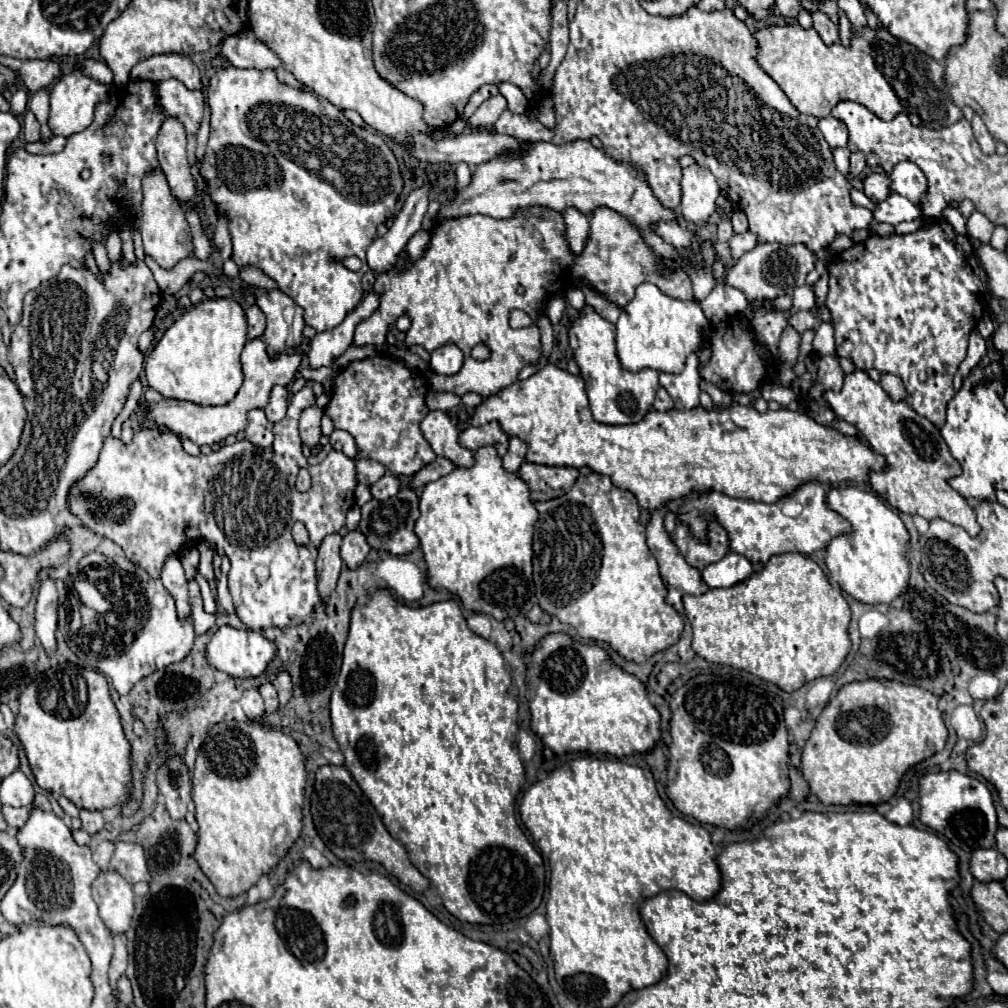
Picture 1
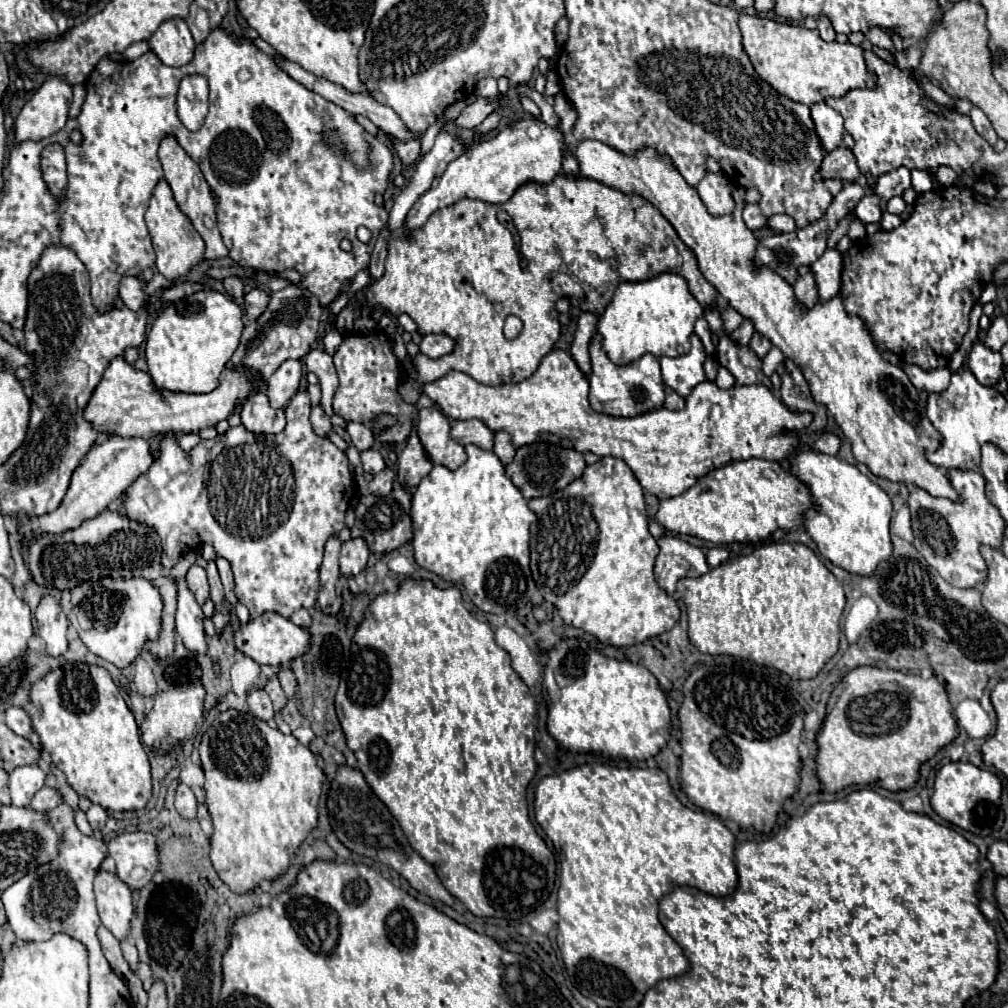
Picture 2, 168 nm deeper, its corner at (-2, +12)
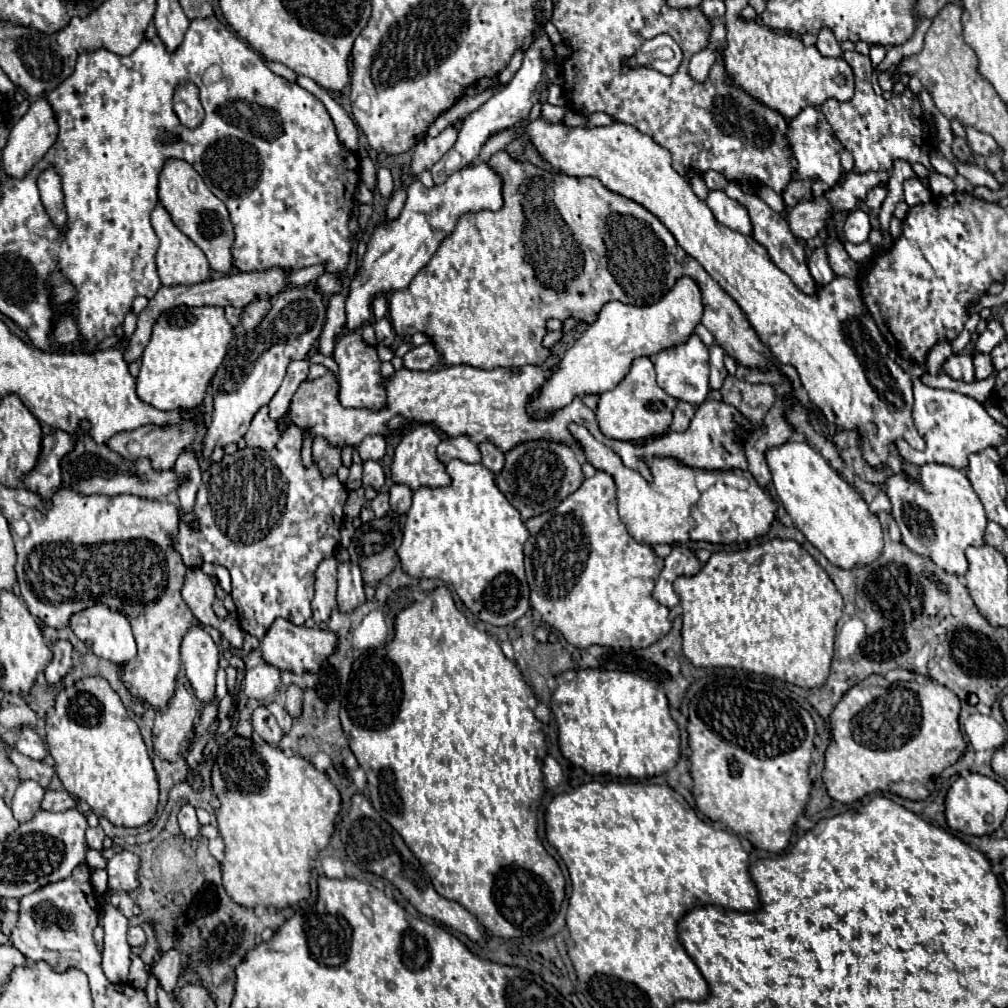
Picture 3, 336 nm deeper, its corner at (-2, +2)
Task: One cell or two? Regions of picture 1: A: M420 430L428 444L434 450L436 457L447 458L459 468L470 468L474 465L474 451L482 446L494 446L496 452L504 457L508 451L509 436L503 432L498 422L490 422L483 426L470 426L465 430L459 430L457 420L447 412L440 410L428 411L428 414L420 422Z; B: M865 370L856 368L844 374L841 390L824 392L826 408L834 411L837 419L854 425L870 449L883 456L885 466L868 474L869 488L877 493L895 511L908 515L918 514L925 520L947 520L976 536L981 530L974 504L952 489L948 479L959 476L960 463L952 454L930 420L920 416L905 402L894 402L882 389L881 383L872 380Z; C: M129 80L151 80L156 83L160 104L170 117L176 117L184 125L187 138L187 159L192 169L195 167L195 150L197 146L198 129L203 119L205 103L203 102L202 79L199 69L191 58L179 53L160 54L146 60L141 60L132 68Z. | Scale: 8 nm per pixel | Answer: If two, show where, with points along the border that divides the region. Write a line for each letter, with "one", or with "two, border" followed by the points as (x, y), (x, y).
A: two, border (461, 431), (458, 434), (458, 442), (473, 451)
B: one
C: two, border (156, 83), (161, 79), (174, 78), (189, 89), (200, 90)

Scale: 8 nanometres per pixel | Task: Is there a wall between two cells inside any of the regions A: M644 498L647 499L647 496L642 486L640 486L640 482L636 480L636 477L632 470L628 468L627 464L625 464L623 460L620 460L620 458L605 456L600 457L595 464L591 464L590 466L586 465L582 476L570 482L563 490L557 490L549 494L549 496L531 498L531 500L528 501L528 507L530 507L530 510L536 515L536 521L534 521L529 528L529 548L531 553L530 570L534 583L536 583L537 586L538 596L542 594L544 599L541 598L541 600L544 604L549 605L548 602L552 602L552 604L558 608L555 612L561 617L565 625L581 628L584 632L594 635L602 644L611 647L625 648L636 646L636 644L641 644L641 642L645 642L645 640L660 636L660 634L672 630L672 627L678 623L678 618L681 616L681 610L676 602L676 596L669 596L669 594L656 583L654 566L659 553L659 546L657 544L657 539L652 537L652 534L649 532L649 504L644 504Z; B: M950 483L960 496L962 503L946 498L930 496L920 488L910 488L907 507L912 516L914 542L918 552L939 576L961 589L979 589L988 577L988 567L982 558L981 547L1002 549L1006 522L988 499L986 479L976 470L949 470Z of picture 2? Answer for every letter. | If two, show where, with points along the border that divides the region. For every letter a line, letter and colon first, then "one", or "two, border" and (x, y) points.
A: one
B: one

